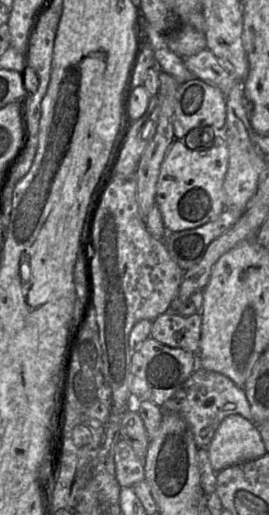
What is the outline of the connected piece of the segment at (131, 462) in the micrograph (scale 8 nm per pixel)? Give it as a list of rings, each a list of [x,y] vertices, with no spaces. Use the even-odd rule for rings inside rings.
[[[120,439],[114,449],[115,476],[120,487],[132,487],[144,480],[144,460],[135,454],[125,440]]]

